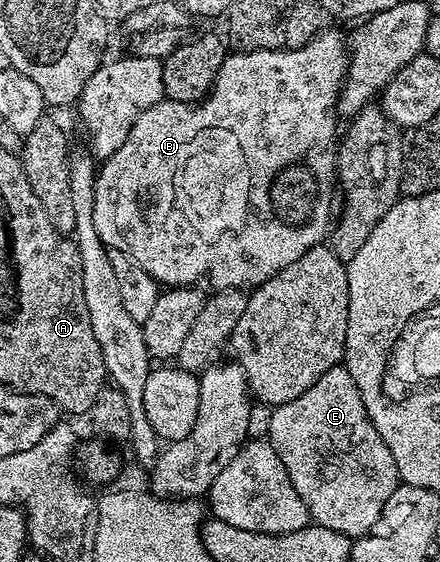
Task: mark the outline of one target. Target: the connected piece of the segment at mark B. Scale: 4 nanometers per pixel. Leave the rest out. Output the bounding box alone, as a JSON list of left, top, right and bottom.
[92,27,350,291]

